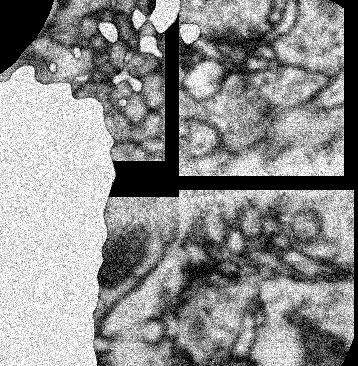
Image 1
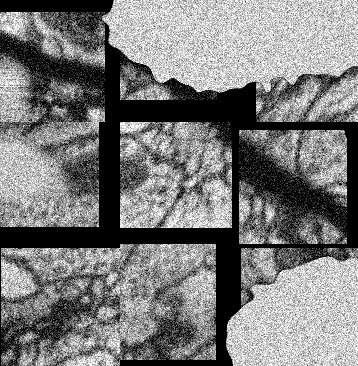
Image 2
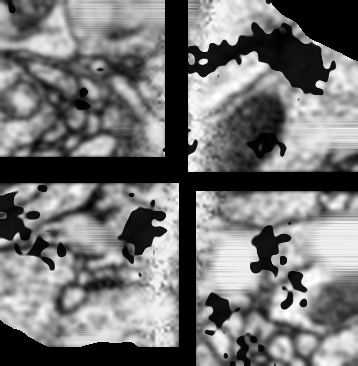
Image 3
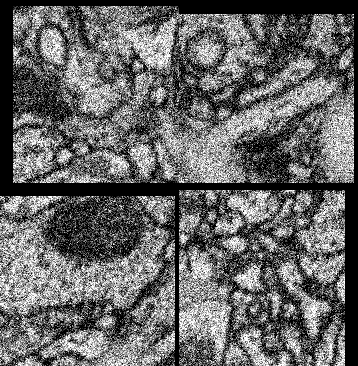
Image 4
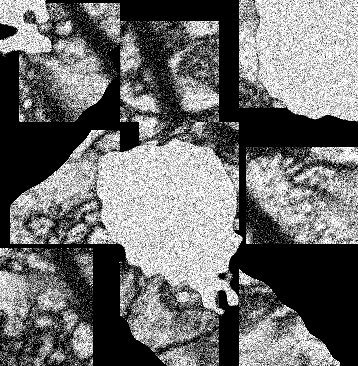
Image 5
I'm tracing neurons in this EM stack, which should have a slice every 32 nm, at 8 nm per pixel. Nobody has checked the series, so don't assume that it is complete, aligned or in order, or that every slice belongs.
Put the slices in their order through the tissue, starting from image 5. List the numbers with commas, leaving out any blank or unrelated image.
5, 4, 3, 1, 2

